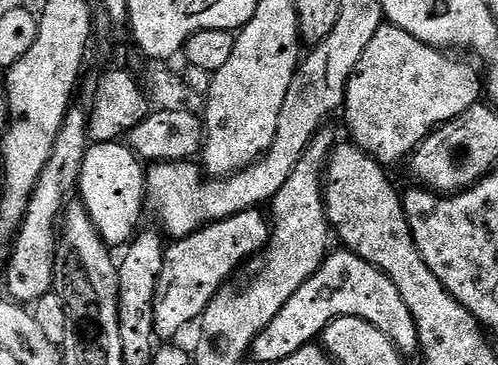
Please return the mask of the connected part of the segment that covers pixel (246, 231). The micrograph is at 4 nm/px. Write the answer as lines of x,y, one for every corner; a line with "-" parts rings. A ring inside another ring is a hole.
262,209
241,211
201,227
188,237
175,239
167,246
164,273
160,273
160,285
156,289
156,333
159,340
177,340
174,338
190,322
201,319
214,295
227,286
226,278
245,259
253,260
270,246
272,223
264,212

